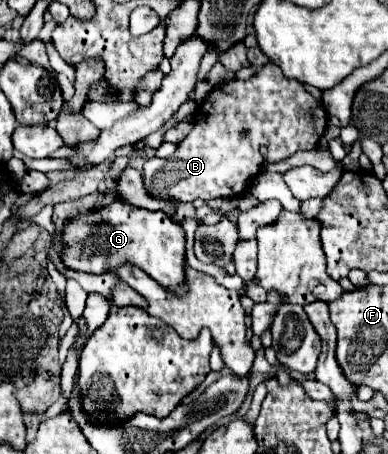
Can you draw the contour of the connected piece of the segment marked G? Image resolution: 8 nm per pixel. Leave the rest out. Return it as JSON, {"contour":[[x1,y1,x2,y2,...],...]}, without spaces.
{"contour":[[115,200,97,210,85,210,69,218,61,234,61,262,77,272,105,274,117,272,123,264,139,266,163,288,183,294,183,266,185,266,185,232,165,212,151,212,137,208,125,200]]}

